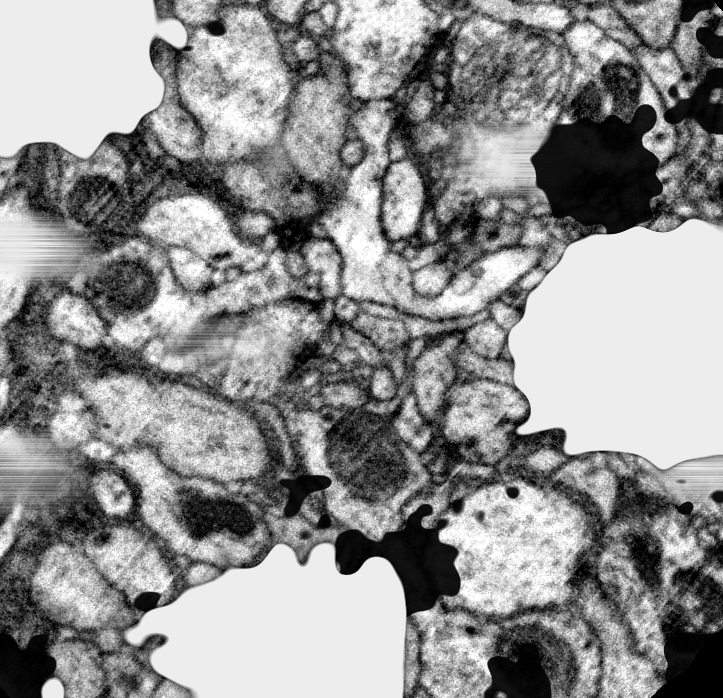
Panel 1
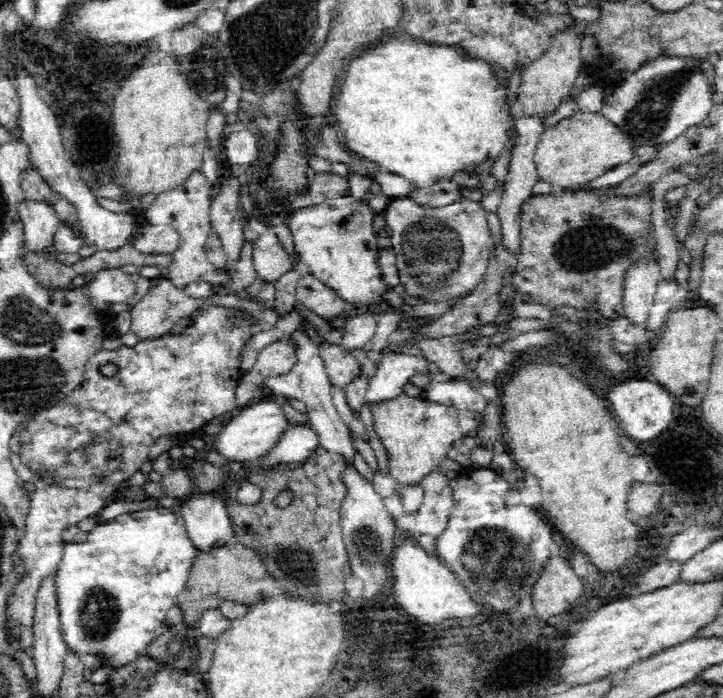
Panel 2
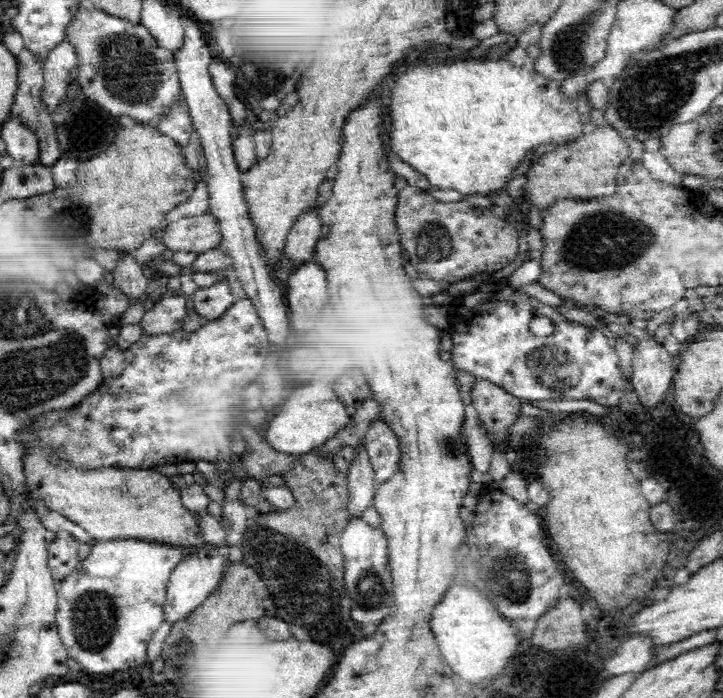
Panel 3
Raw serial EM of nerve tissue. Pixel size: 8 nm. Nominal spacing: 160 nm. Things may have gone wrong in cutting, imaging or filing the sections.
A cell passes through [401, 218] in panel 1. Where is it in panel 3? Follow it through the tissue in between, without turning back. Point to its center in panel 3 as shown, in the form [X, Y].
[313, 414]

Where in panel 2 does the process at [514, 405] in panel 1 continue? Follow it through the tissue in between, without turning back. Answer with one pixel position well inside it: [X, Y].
[338, 242]

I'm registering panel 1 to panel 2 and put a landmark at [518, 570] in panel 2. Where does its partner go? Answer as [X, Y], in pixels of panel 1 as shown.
[97, 292]

